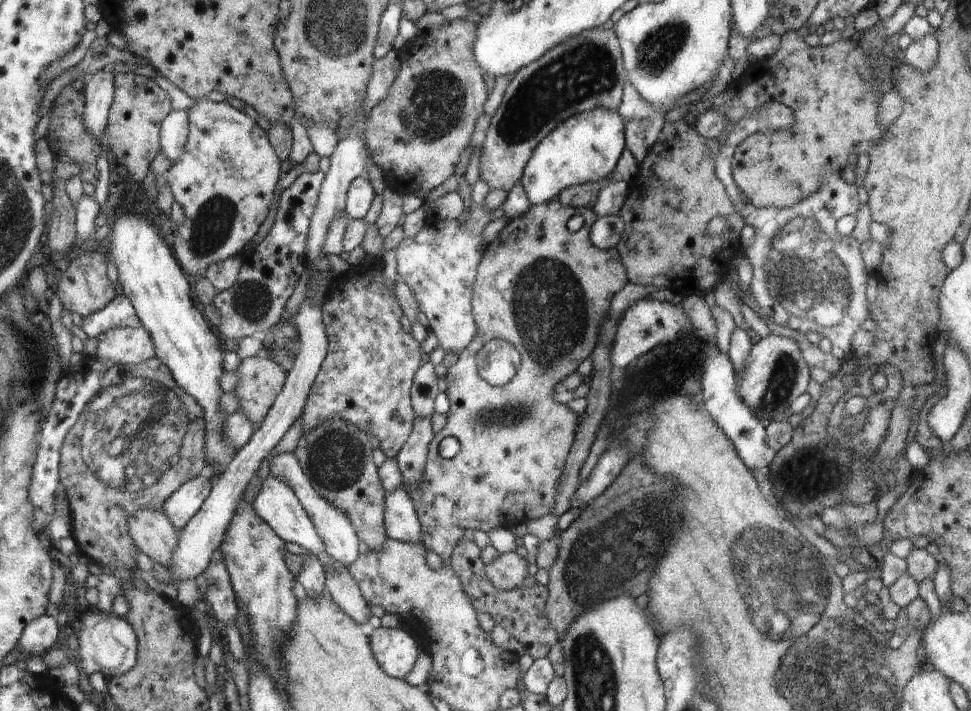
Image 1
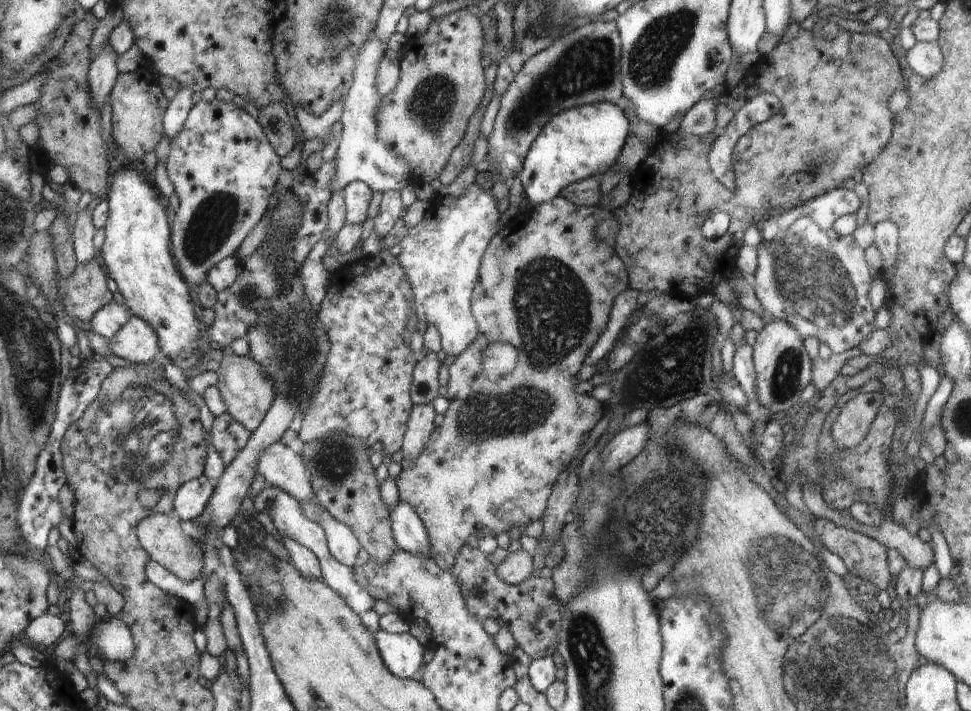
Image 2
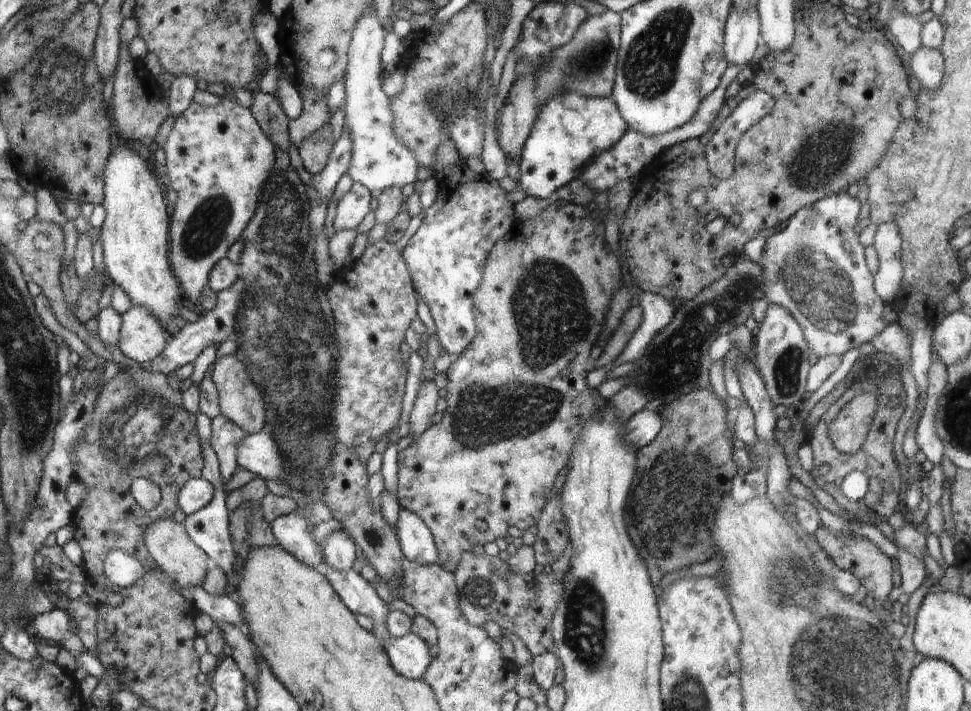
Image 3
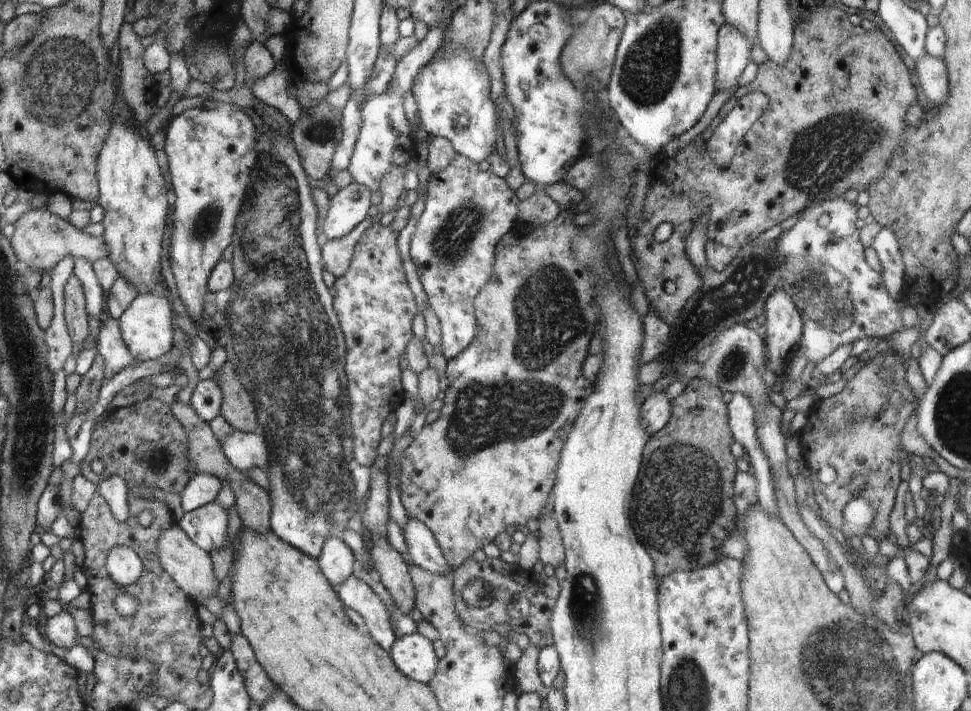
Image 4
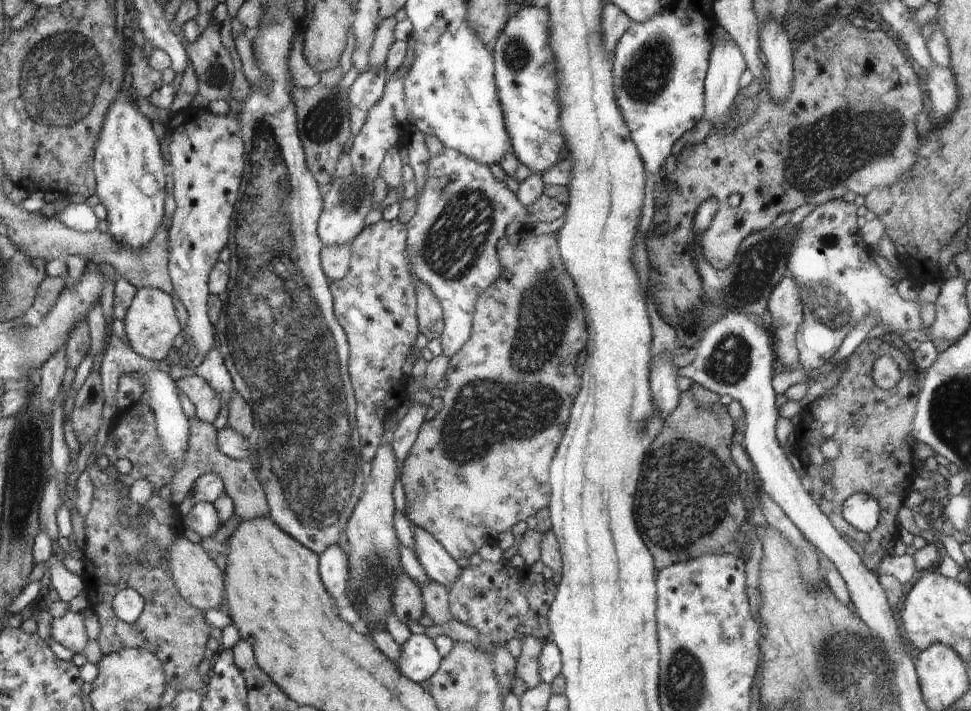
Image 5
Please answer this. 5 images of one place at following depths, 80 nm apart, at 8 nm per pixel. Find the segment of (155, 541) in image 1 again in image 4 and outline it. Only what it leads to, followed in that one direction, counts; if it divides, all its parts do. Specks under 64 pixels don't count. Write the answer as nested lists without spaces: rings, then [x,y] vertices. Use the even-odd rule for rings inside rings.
[[[178,523],[163,532],[163,536],[159,540],[159,556],[160,564],[167,570],[168,577],[171,577],[172,581],[182,588],[187,596],[196,600],[196,604],[203,606],[206,598],[216,596],[219,582],[215,578],[211,556],[206,550],[196,545]]]

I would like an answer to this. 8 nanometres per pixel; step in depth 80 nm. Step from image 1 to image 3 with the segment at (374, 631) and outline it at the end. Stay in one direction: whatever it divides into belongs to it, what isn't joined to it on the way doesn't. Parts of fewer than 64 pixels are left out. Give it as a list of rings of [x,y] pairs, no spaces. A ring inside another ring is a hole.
[[[412,631],[401,637],[388,635],[384,639],[384,648],[391,665],[403,677],[421,679],[430,667],[432,658],[428,644]]]

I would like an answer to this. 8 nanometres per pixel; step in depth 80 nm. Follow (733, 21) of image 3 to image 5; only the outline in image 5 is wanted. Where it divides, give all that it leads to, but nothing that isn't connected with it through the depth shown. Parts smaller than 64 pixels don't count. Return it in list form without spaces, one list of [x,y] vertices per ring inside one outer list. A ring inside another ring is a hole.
[[[731,37],[718,40],[710,52],[707,80],[704,82],[704,119],[710,130],[726,116],[741,90],[740,76],[746,70],[744,56]]]

